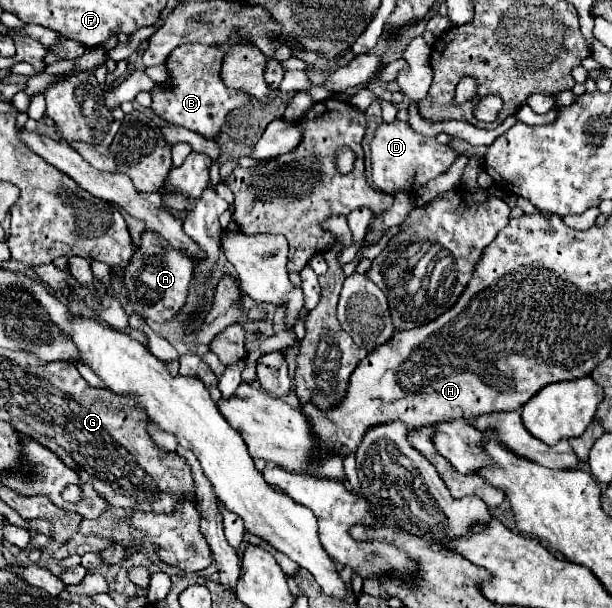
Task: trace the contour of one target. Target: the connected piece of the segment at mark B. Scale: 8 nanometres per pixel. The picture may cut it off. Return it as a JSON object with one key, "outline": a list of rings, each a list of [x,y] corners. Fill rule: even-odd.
{"outline":[[[237,31],[227,39],[227,43],[223,45],[183,45],[177,47],[165,61],[167,67],[167,81],[169,85],[161,85],[157,83],[155,89],[151,89],[151,109],[155,111],[155,115],[159,115],[161,119],[181,125],[185,129],[197,131],[207,139],[217,141],[221,135],[221,127],[225,125],[225,117],[243,105],[251,105],[251,95],[239,89],[231,89],[223,83],[221,79],[221,65],[225,55],[229,53],[231,47],[241,45],[241,43],[249,43],[249,39],[241,37]]]}

